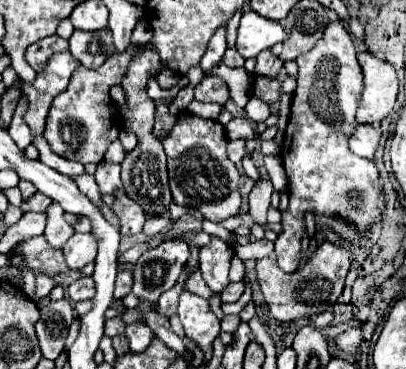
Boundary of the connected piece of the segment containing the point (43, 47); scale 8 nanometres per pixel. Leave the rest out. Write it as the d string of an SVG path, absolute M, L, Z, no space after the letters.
M53 34L53 36L47 36L45 40L39 40L37 44L31 44L25 52L25 60L29 62L29 66L35 72L41 72L41 68L45 68L45 62L49 60L49 56L53 56L57 52L65 52L67 48L69 48L67 40Z

